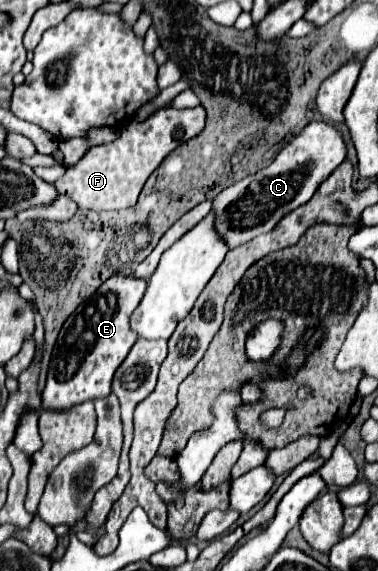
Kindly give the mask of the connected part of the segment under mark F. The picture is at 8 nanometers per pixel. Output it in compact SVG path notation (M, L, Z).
M161 108L147 120L129 120L121 128L121 136L115 142L91 146L89 152L73 166L67 168L63 178L55 182L55 188L69 196L83 210L123 210L137 204L137 196L145 180L161 164L161 160L177 148L183 140L197 136L205 126L205 108Z

